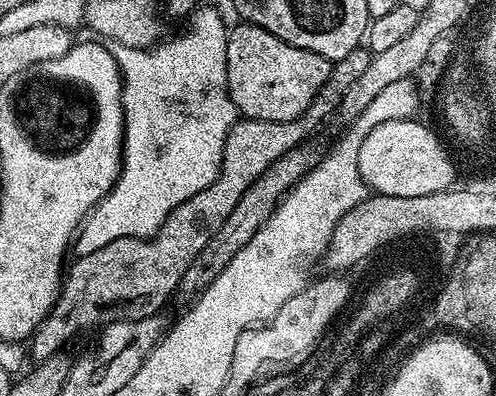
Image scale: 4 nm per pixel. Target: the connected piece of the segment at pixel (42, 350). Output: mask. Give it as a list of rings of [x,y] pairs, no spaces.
[[[360,46],[353,49],[344,60],[334,61],[325,86],[317,90],[313,102],[309,102],[307,109],[297,118],[289,118],[285,122],[236,119],[225,138],[225,150],[217,178],[205,186],[201,194],[193,194],[193,198],[169,213],[167,221],[154,236],[130,236],[75,258],[71,268],[69,264],[62,277],[59,296],[52,303],[51,313],[43,317],[29,337],[34,359],[48,360],[62,349],[59,347],[66,340],[73,339],[86,328],[98,329],[112,320],[140,320],[162,313],[167,296],[179,292],[179,283],[185,270],[189,270],[197,254],[205,250],[209,238],[221,230],[225,218],[233,214],[233,206],[241,202],[241,194],[245,194],[245,190],[249,190],[249,186],[253,186],[253,182],[257,182],[257,178],[261,178],[261,174],[265,174],[267,167],[277,162],[277,158],[289,154],[289,150],[299,144],[308,143],[314,137],[311,135],[330,116],[334,117],[338,113],[341,98],[345,98],[353,82],[361,78],[372,55],[370,48]]]

